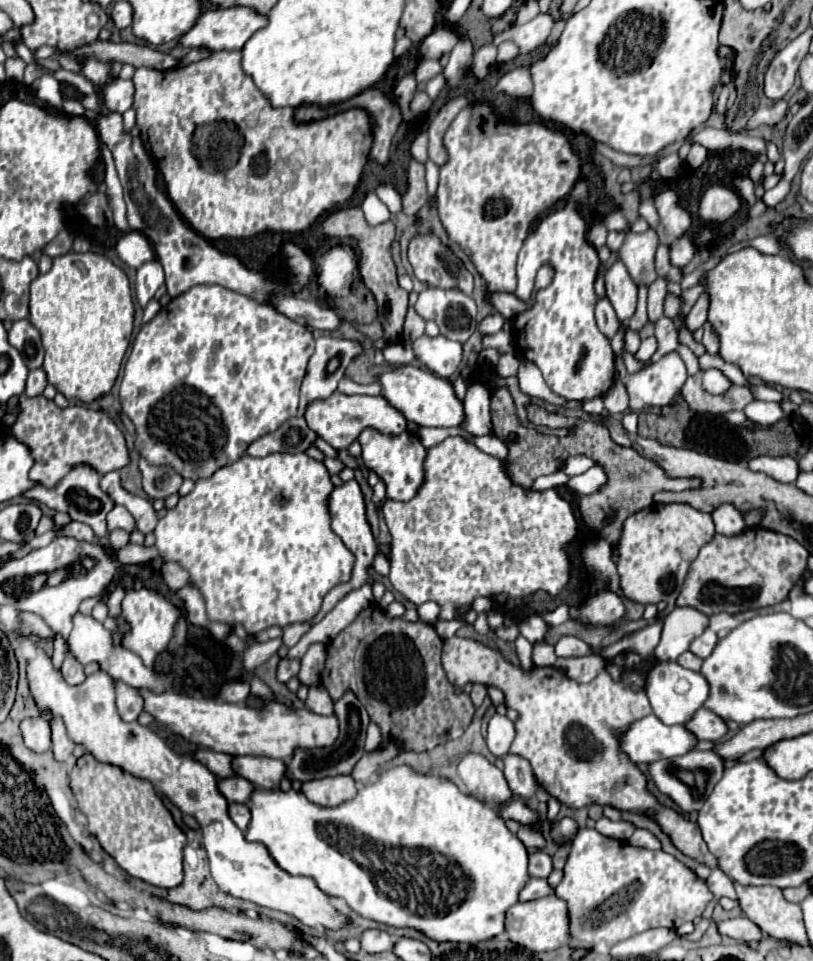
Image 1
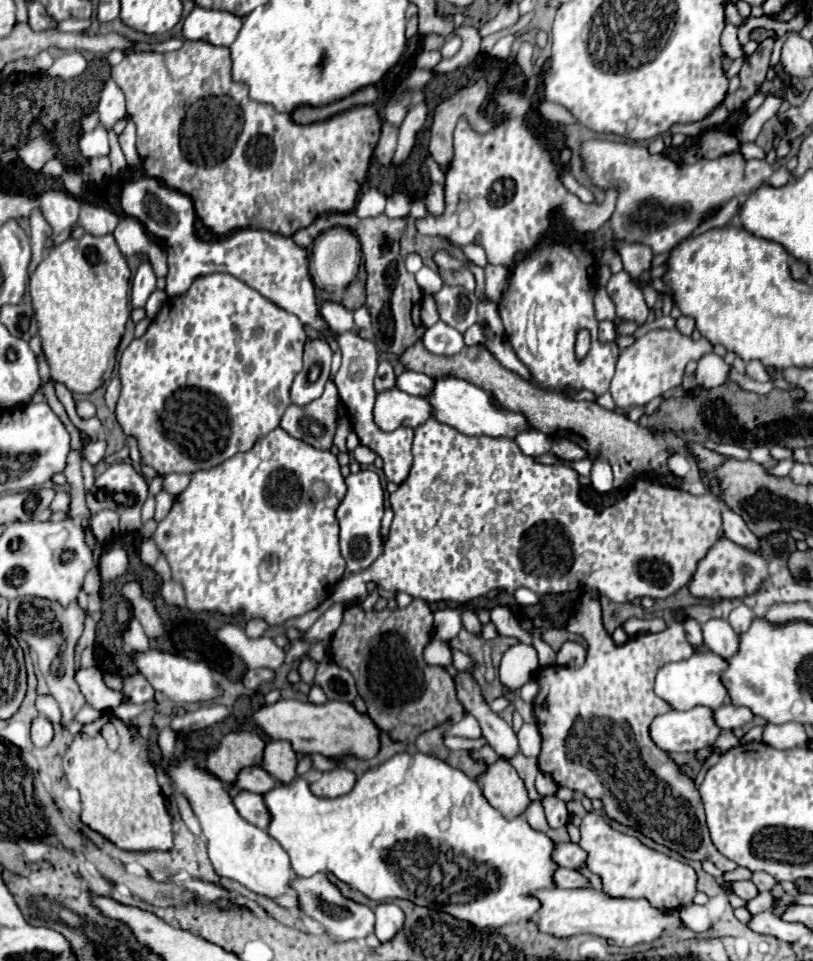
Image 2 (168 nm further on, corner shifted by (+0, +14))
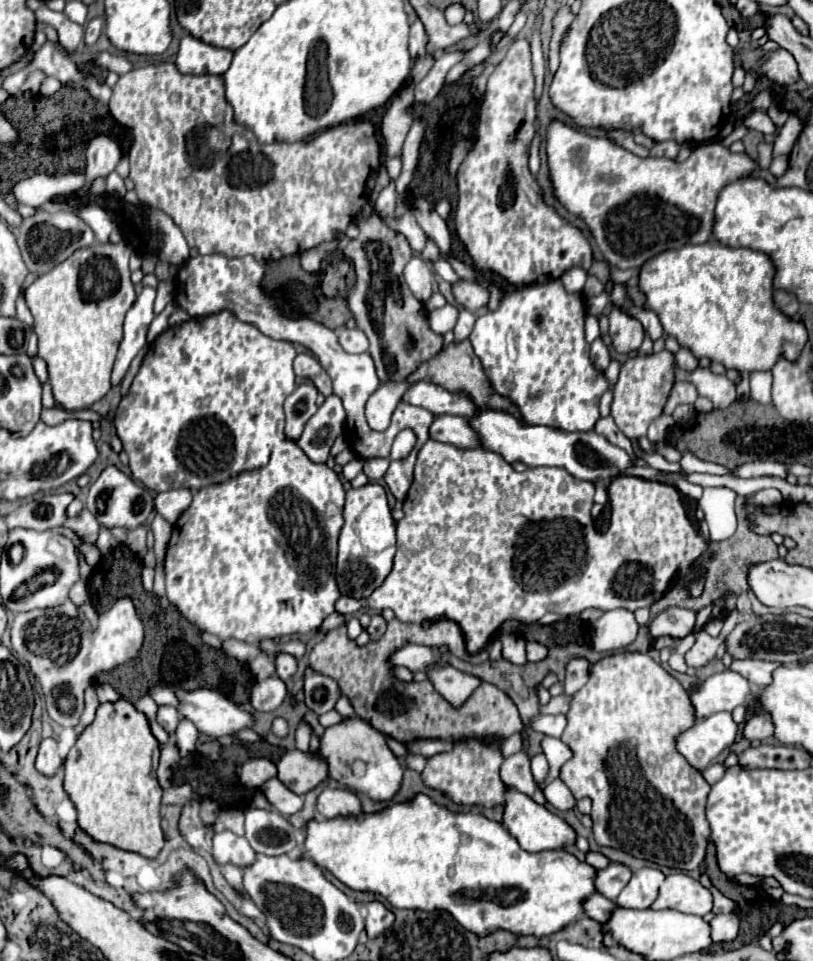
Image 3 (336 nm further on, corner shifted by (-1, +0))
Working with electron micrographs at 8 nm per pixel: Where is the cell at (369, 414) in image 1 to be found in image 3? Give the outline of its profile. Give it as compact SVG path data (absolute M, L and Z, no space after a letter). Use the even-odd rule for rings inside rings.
M437 416L429 428L429 434L431 438L453 444L461 450L483 448L481 436L473 430L473 426L463 416Z

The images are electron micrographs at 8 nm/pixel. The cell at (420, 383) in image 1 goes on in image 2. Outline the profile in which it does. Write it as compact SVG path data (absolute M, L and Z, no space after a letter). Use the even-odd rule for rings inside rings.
M442 376L442 378L434 378L434 386L428 392L426 400L432 406L432 416L442 422L448 424L452 428L456 428L462 434L468 436L506 436L506 438L514 438L520 430L530 428L530 424L526 422L526 418L522 414L514 414L510 410L498 410L492 402L490 402L490 394L462 378L454 378L454 376Z

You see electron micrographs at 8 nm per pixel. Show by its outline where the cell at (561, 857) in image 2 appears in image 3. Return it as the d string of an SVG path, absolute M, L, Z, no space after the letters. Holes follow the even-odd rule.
M611 862L609 868L599 870L597 878L595 878L595 886L599 886L599 892L614 902L619 896L619 892L627 886L627 882L631 880L633 870L629 866L623 866L619 862Z

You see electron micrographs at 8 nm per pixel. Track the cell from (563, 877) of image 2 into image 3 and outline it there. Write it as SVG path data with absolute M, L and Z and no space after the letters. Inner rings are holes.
M595 894L595 898L587 898L583 906L585 906L585 914L597 922L607 922L613 914L613 902L601 894Z

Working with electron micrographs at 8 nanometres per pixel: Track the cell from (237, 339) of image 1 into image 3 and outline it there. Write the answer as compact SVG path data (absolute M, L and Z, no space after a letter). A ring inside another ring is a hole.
M219 314L219 318L193 318L193 320L185 322L183 326L173 328L173 336L167 336L167 332L163 332L149 346L149 352L141 364L141 370L137 372L137 376L129 388L129 394L123 396L123 400L117 408L117 416L115 416L117 436L121 438L123 450L129 456L129 468L131 468L133 478L143 482L147 488L151 488L155 492L167 492L173 488L201 490L209 484L225 482L245 470L255 470L255 468L265 466L269 462L269 454L271 454L273 446L279 444L281 440L285 440L283 438L283 402L297 388L297 378L293 374L293 358L295 356L297 356L297 352L291 342L267 338L255 326L243 324L237 318L231 318L231 314Z

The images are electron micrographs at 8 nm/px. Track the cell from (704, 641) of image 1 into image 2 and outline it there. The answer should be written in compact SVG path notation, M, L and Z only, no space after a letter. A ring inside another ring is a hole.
M710 618L702 626L704 644L718 656L732 656L738 650L738 634L722 618Z

